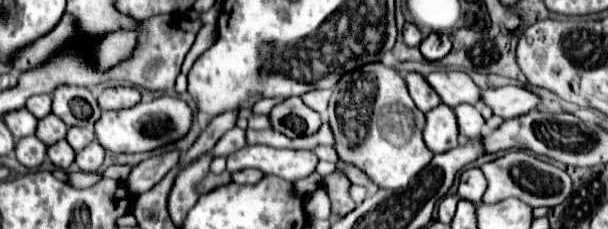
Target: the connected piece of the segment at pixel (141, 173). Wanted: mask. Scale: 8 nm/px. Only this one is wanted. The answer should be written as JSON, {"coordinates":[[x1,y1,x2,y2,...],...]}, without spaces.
{"coordinates":[[167,152,163,156,151,156,151,158,143,160,125,178,125,186,127,186,129,194,139,196,139,194,151,190,151,186,157,184,157,182,161,182,161,178,173,166,177,166,177,162,179,162,179,154,177,152]]}

